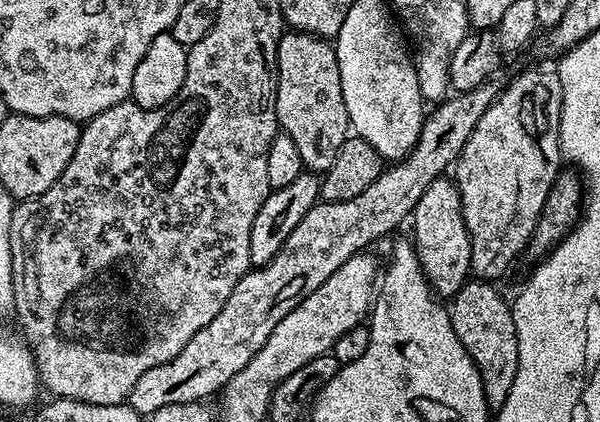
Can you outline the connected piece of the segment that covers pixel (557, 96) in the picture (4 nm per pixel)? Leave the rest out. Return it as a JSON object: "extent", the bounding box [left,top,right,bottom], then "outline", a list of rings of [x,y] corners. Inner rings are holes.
{"extent":[452,70,563,281],"outline":[[[557,70],[526,71],[518,75],[499,94],[498,99],[476,121],[472,137],[464,145],[458,162],[452,168],[452,178],[458,184],[464,225],[472,245],[470,270],[477,278],[498,281],[514,263],[514,258],[525,252],[526,245],[536,229],[537,219],[548,200],[549,191],[557,181],[563,166],[562,146],[558,140],[562,86]]]}

